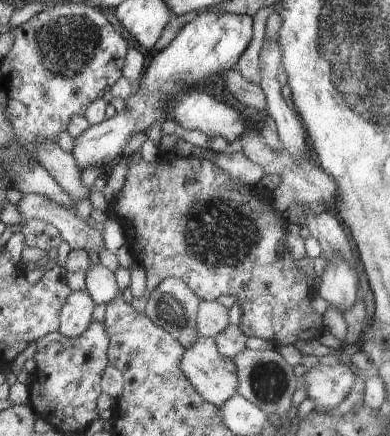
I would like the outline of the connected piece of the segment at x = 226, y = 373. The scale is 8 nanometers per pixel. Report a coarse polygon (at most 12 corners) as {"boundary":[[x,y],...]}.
{"boundary":[[199,336],[181,369],[219,408],[237,394],[237,367],[217,341]]}

